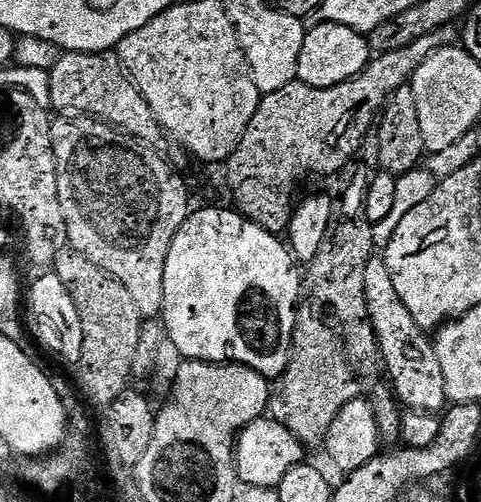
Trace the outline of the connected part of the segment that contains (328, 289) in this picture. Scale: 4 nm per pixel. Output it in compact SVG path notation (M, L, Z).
M371 135L342 168L342 194L334 202L328 235L316 259L304 269L290 362L272 389L269 416L288 427L306 447L321 446L344 403L373 390L378 373L380 377L378 336L368 315L368 299L364 299L364 267L376 253L374 226L366 218L366 196L371 179L379 172L379 159L380 143Z

